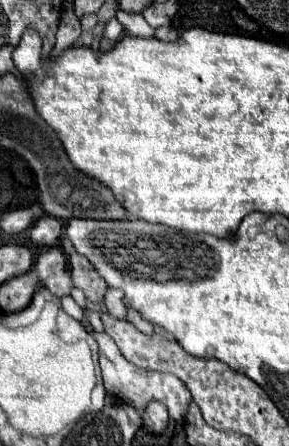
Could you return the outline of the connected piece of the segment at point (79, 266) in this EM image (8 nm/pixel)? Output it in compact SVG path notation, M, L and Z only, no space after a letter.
M73 253L71 259L71 279L73 279L73 285L83 289L85 297L89 303L101 303L105 299L105 293L107 293L107 287L103 283L103 279L93 271L91 263L85 261L85 257Z

